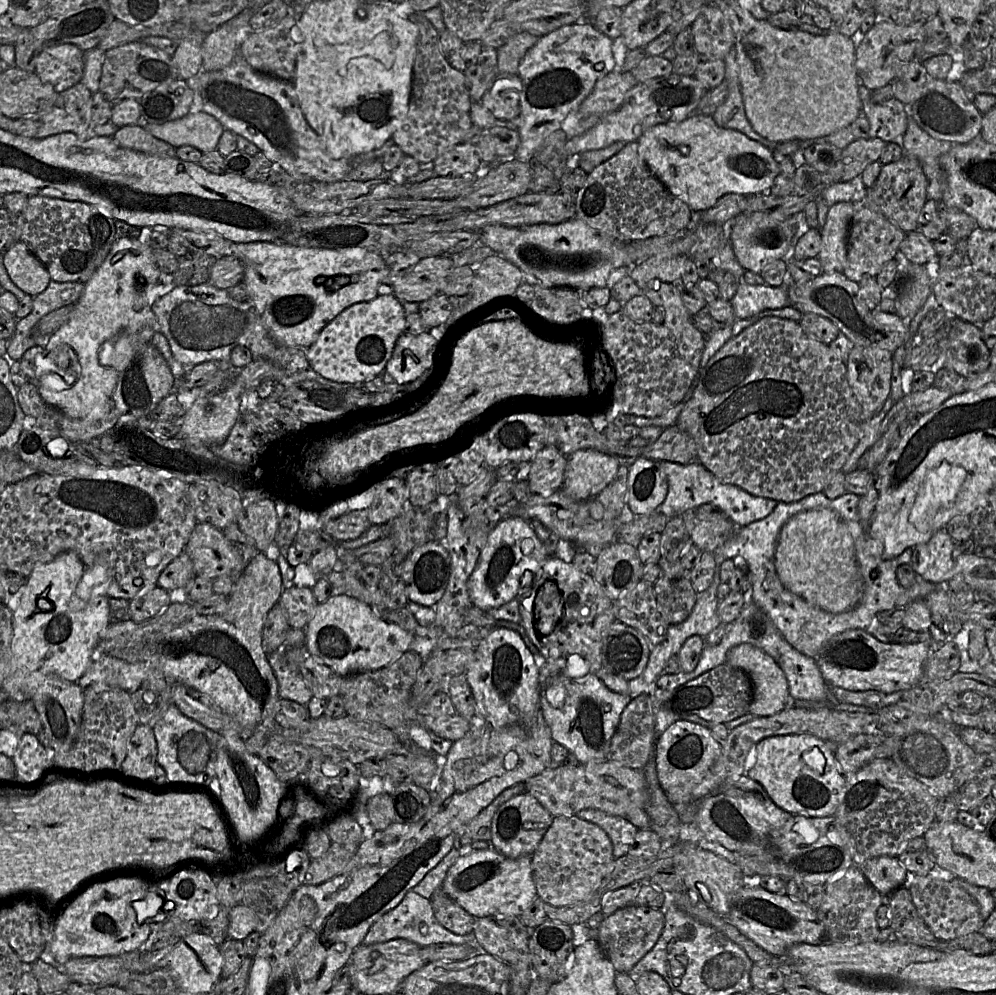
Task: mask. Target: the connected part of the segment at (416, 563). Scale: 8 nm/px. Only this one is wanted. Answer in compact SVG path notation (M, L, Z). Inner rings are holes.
M431 539L416 547L399 567L399 579L405 584L408 600L434 607L447 587L450 564L443 542Z

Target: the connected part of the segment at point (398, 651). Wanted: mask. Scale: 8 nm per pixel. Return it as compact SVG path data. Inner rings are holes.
M333 594L325 602L318 603L315 612L305 627L305 646L308 654L329 666L336 674L348 676L358 672L375 671L396 661L410 650L415 634L408 632L396 623L391 623L365 602L345 594Z

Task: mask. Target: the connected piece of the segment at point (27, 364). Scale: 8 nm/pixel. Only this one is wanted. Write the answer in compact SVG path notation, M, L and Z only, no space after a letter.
M35 345L29 348L20 360L20 366L24 374L27 376L29 383L37 386L41 377L47 374L60 375L64 381L70 384L77 379L77 372L80 372L80 364L75 352L68 348L71 355L71 364L73 364L73 372L66 372L57 366L56 362L44 350L43 346Z

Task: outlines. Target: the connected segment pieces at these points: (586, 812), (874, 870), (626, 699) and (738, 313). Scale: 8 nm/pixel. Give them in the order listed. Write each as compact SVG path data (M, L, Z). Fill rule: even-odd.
M584 809L576 813L578 818L596 824L605 831L611 840L615 859L628 853L639 830L625 817L614 816L596 809Z
M880 856L867 860L858 866L866 879L883 896L889 896L895 889L909 883L910 876L897 857Z
M544 659L545 663L539 669L539 708L551 730L553 741L567 748L580 764L607 759L611 738L618 727L623 710L631 701L631 696L611 691L596 674L590 673L587 665L576 669L572 668L572 665L564 667L565 659Z
M741 282L730 300L736 319L752 317L764 310L790 305L786 286L752 285Z

